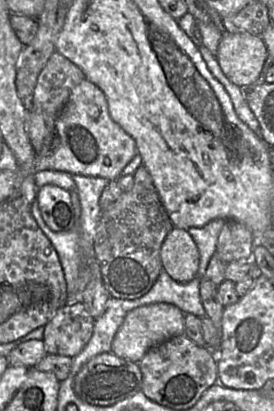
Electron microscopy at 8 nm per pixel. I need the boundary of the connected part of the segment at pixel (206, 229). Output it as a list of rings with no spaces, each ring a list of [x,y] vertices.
[[[214,219],[203,227],[191,227],[187,231],[195,241],[199,253],[200,263],[197,277],[204,277],[211,257],[216,253],[218,237],[226,220]]]

